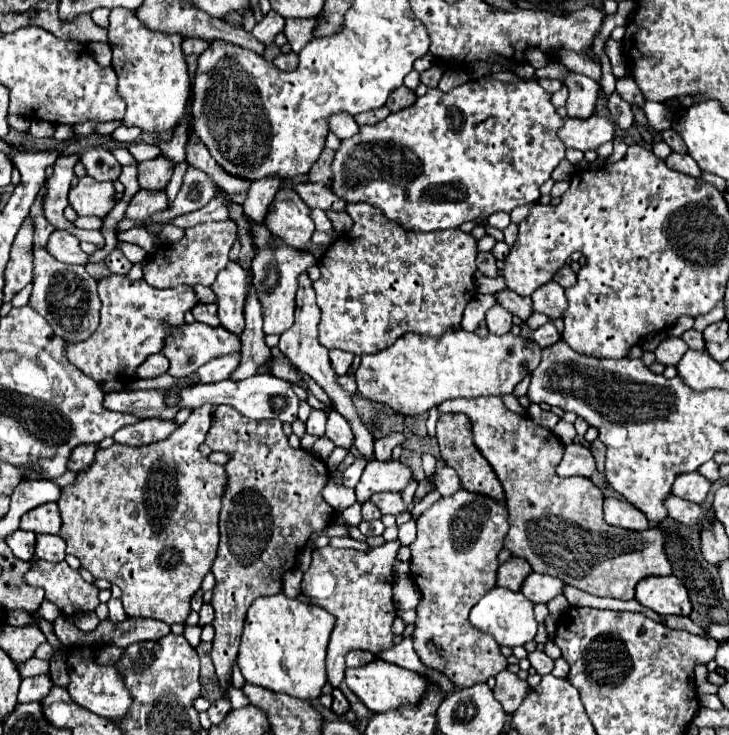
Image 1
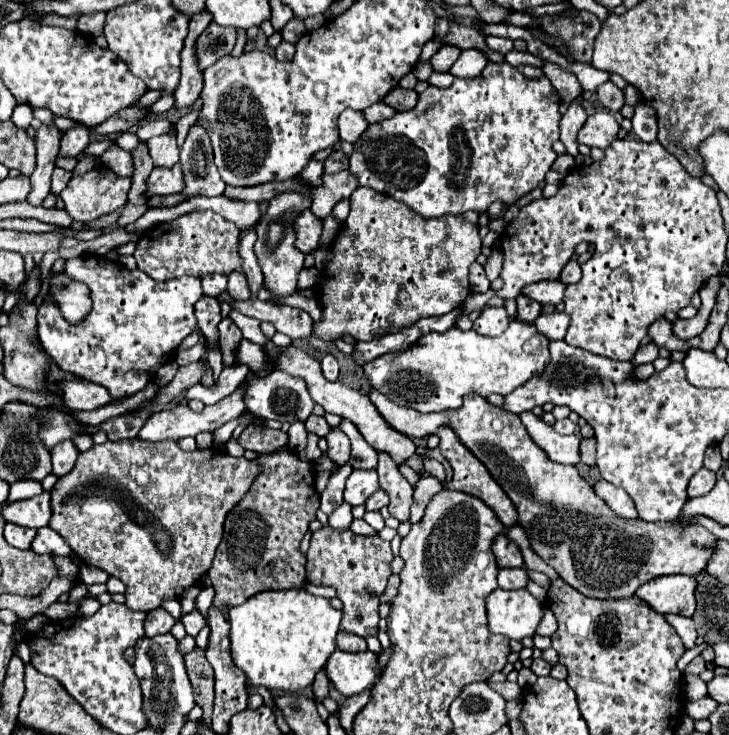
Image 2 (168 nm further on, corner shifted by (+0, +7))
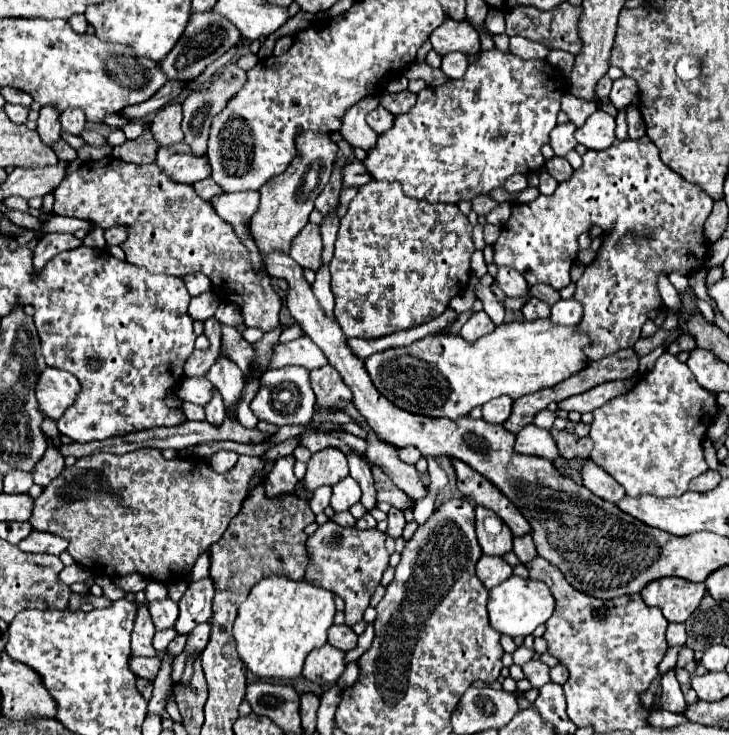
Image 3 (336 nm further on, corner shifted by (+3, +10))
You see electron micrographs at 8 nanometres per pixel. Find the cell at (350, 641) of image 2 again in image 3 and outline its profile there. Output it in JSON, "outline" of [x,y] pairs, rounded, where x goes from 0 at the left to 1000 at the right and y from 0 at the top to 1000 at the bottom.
{"outline":[[[457,849],[454,857],[451,857],[451,876],[465,882],[465,884],[471,884],[471,887],[487,882],[490,879],[490,868],[492,865],[479,852],[473,852],[473,849],[468,849],[468,852]]]}

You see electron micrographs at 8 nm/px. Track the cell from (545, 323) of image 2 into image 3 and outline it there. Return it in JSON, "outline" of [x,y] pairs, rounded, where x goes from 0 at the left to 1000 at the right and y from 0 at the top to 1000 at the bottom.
{"outline":[[[781,405],[781,408],[767,408],[756,419],[753,435],[759,441],[770,441],[770,444],[789,444],[797,430],[800,430],[800,424],[794,419],[794,411],[789,411],[786,405]]]}

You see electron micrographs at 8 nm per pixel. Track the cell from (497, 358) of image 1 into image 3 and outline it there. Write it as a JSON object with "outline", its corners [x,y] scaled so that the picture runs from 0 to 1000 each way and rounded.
{"outline":[[[717,435],[687,441],[674,454],[657,460],[654,465],[641,465],[630,454],[608,454],[608,452],[583,457],[556,473],[534,473],[509,482],[501,490],[501,501],[514,528],[542,552],[567,563],[583,563],[594,569],[613,566],[619,571],[627,571],[632,566],[641,566],[652,552],[676,544],[679,539],[698,536],[704,544],[709,544],[715,539],[756,528],[770,517],[781,514],[783,509],[800,501],[794,498],[794,493],[800,493],[802,487],[800,471],[805,471],[805,465],[808,460],[802,454],[794,454],[786,444],[761,444],[753,435],[731,435],[731,438]]]}

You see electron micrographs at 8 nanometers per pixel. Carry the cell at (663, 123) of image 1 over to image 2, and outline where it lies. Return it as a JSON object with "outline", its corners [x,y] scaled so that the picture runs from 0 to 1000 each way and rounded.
{"outline":[[[872,143],[867,156],[867,181],[881,192],[897,192],[903,178],[903,162],[894,146],[889,143]]]}

